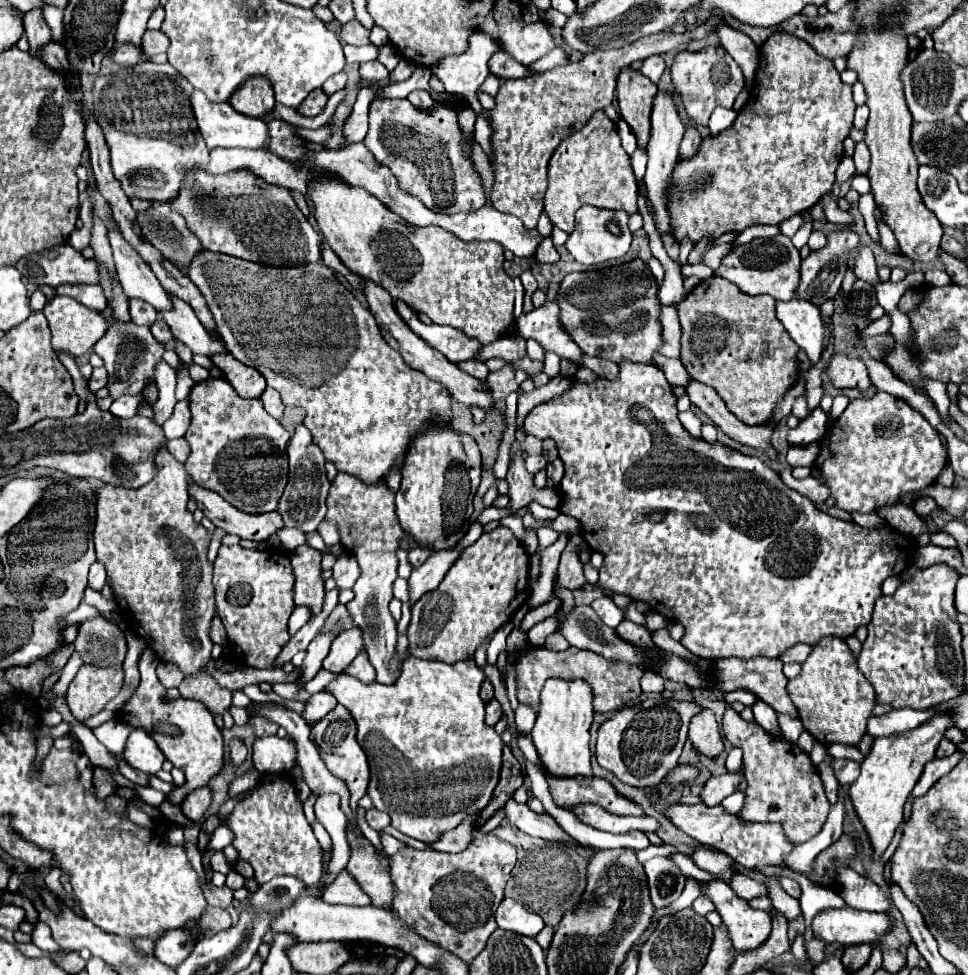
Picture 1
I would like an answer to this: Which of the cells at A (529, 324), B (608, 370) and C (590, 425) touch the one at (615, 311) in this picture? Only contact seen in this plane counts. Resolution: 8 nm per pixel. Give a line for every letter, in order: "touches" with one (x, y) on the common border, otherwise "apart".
A: touches (565, 329)
B: touches (601, 357)
C: touches (635, 361)

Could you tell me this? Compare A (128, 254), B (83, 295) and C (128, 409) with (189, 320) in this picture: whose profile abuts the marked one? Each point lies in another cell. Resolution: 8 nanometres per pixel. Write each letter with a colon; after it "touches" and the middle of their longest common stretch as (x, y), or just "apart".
A: touches (171, 305)
B: apart
C: apart

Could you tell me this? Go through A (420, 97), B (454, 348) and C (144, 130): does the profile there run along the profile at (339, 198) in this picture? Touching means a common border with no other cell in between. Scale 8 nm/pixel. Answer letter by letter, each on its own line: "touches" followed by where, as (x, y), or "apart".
A: apart
B: touches (459, 330)
C: touches (400, 215)

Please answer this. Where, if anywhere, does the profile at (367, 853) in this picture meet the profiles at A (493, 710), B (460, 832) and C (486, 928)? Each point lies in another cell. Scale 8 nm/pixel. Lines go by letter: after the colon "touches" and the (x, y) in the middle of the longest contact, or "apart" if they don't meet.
A: apart
B: apart
C: touches (390, 880)

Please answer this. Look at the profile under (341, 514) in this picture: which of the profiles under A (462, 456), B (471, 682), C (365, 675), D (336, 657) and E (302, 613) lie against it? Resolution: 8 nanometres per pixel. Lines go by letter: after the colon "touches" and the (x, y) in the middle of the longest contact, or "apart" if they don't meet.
A: touches (397, 518)
B: touches (389, 684)
C: touches (371, 664)
D: touches (362, 635)
E: apart

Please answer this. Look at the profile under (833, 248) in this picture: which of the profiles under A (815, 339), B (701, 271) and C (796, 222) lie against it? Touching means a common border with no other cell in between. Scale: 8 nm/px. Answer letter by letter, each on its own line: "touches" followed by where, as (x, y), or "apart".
A: touches (807, 301)
B: apart
C: apart

